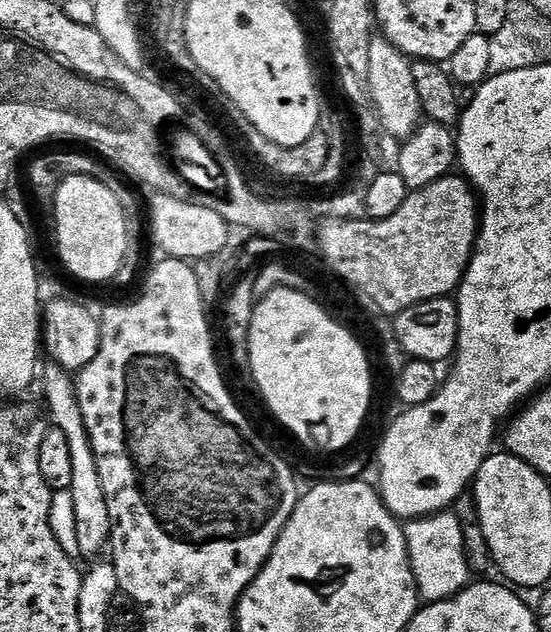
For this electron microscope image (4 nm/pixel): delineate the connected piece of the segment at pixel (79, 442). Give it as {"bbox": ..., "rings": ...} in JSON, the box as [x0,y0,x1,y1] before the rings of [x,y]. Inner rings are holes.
{"bbox":[43,365,112,561],"rings":[[[51,365],[47,371],[47,380],[43,383],[43,395],[47,398],[45,411],[49,416],[50,426],[65,433],[65,441],[69,441],[69,453],[73,456],[73,481],[69,490],[73,497],[73,509],[77,513],[79,555],[89,559],[88,561],[95,561],[102,556],[99,555],[102,551],[108,550],[112,526],[109,505],[101,485],[101,473],[97,469],[97,457],[93,453],[91,438],[85,429],[85,417],[81,417],[81,405],[75,396],[72,376],[62,367]]]}

